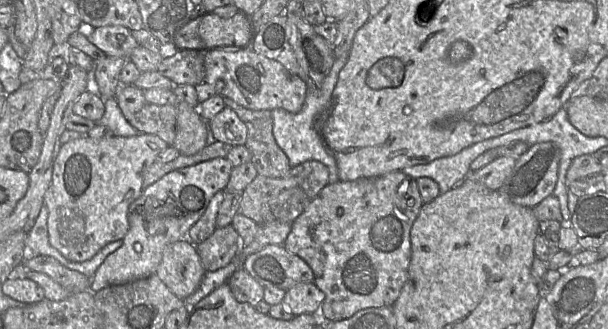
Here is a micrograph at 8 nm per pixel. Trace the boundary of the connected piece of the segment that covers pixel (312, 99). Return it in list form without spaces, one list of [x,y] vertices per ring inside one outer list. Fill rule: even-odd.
[[[348,57],[335,58],[332,68],[319,90],[309,90],[307,87],[305,103],[299,112],[292,113],[281,108],[271,111],[273,117],[273,136],[276,143],[287,155],[290,166],[293,168],[308,160],[320,161],[329,169],[329,184],[339,180],[337,163],[335,158],[329,155],[322,145],[320,136],[314,128],[314,119],[317,114],[325,109],[330,101],[339,73],[347,60]]]

